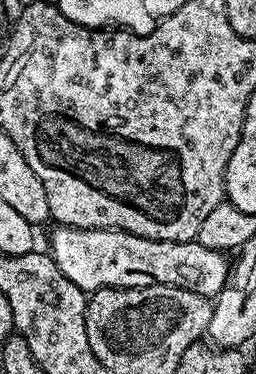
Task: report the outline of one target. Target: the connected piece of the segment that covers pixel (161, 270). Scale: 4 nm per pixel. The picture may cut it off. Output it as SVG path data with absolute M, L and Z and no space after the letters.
M56 225L52 233L50 255L54 263L74 283L91 295L97 289L141 289L151 285L169 285L194 291L214 299L224 290L230 261L223 253L191 241L155 241L121 229L76 229Z

